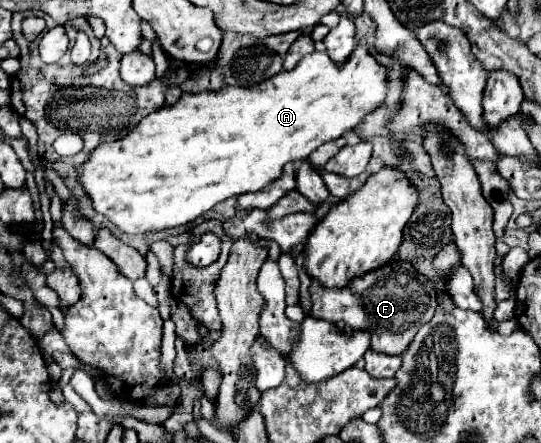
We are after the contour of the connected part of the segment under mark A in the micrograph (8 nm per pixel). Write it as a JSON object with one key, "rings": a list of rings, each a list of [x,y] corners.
{"rings":[[[357,44],[357,48],[351,52],[349,60],[345,60],[341,66],[335,64],[327,52],[313,52],[307,54],[293,70],[283,70],[279,74],[275,74],[273,78],[267,78],[265,82],[251,86],[251,88],[241,88],[241,86],[225,86],[219,92],[199,92],[199,94],[183,94],[173,106],[163,106],[163,110],[151,112],[145,120],[141,120],[133,132],[129,132],[125,138],[117,140],[117,142],[109,142],[109,144],[101,144],[97,146],[97,150],[93,150],[91,160],[87,160],[83,164],[83,170],[79,174],[79,180],[85,188],[85,192],[93,198],[93,208],[105,216],[109,216],[123,232],[129,234],[137,234],[137,232],[145,232],[145,230],[167,230],[167,228],[175,228],[175,226],[183,226],[195,218],[199,218],[201,214],[209,212],[217,202],[231,198],[231,196],[239,196],[239,194],[247,194],[247,192],[255,192],[265,188],[269,182],[273,182],[273,178],[281,176],[281,170],[287,162],[295,162],[295,160],[307,160],[309,154],[313,150],[317,150],[321,144],[337,140],[343,132],[355,128],[357,124],[363,122],[363,118],[371,112],[375,112],[379,106],[383,106],[385,96],[387,96],[387,66],[379,64],[375,60],[373,54],[367,52],[367,44]]]}

